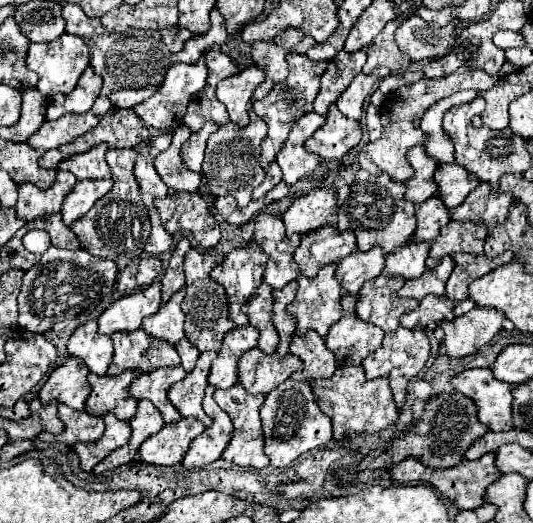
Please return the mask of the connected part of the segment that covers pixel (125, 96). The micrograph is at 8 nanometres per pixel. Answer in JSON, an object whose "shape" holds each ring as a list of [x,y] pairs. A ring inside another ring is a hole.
{"shape":[[[154,85],[154,87],[146,87],[146,89],[124,89],[120,93],[114,93],[110,95],[110,101],[112,105],[116,107],[122,107],[122,109],[132,109],[136,103],[148,99],[160,85]]]}

